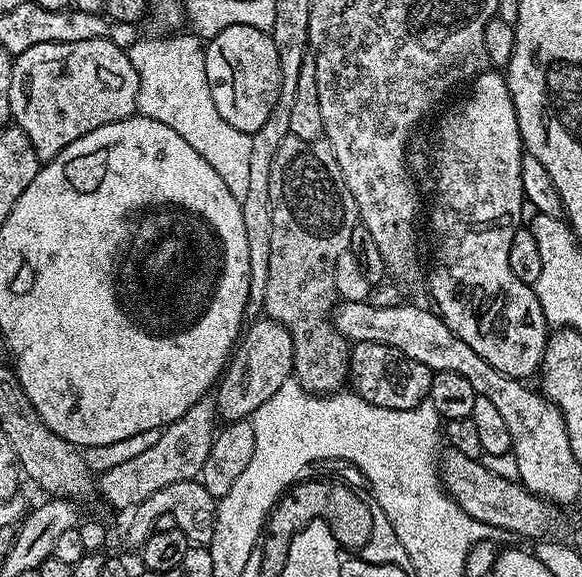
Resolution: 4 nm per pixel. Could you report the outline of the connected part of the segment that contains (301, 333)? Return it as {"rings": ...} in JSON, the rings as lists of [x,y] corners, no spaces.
{"rings":[[[288,134],[285,140],[281,140],[281,148],[277,148],[277,156],[273,156],[273,172],[269,176],[269,200],[273,200],[273,244],[269,244],[269,285],[265,288],[265,300],[263,301],[266,317],[277,320],[289,332],[289,336],[293,336],[294,381],[302,384],[312,394],[334,394],[342,391],[349,382],[347,373],[349,343],[341,336],[341,332],[337,332],[335,327],[333,315],[337,305],[337,295],[333,280],[333,267],[337,265],[337,259],[340,258],[341,252],[351,249],[353,228],[360,225],[360,221],[357,204],[349,192],[349,187],[345,184],[345,176],[341,176],[341,168],[337,165],[337,156],[333,147],[326,140],[310,142]]]}

